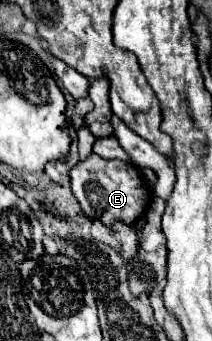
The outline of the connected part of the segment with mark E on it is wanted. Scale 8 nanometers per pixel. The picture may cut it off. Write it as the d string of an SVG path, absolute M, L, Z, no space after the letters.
M92 153L88 159L72 167L70 185L84 215L102 221L106 227L114 225L116 221L134 225L148 211L154 199L150 185L142 179L134 163L118 161L118 159L102 159L96 153Z

